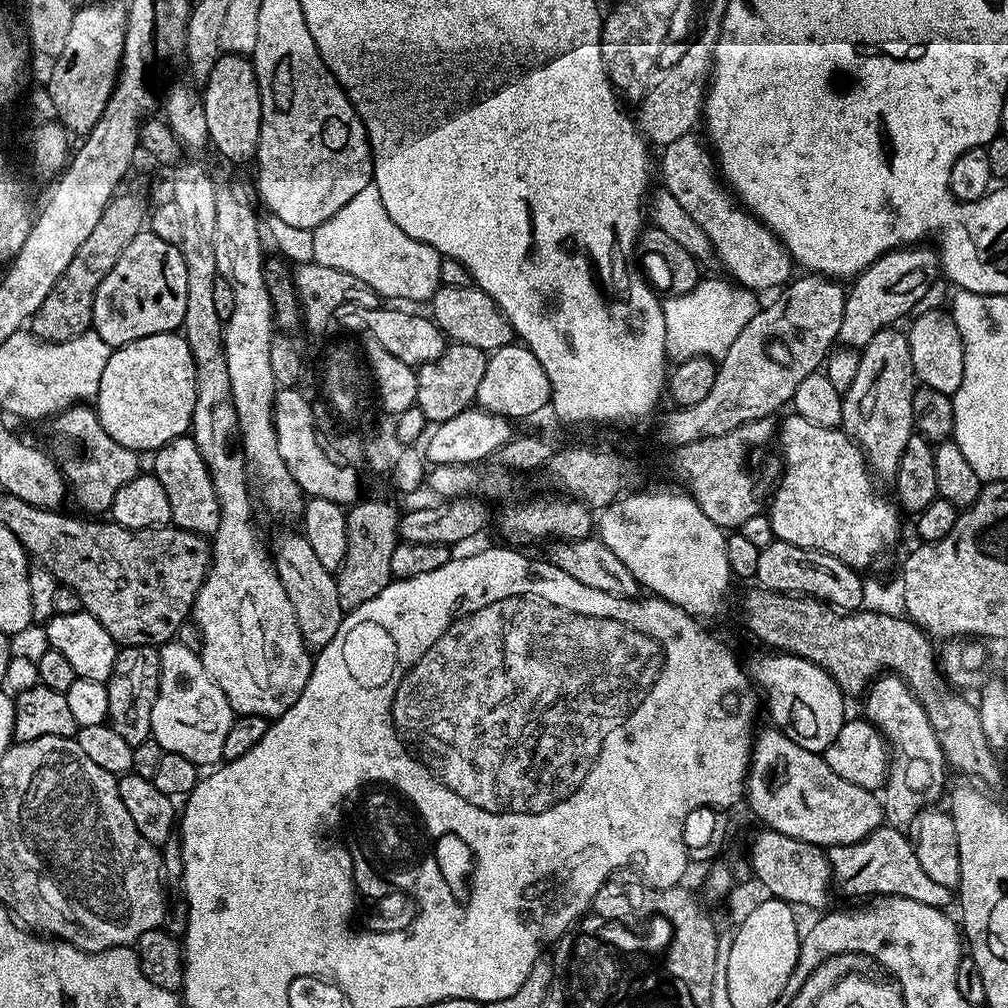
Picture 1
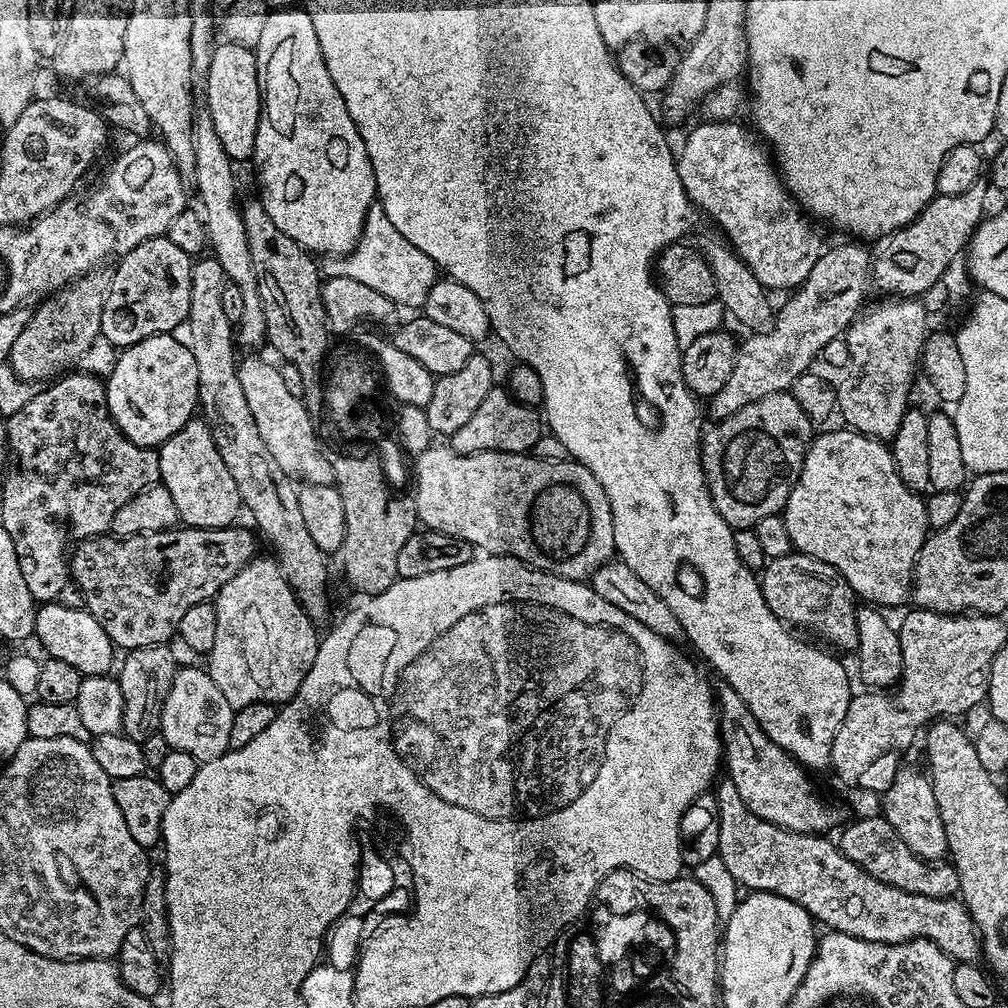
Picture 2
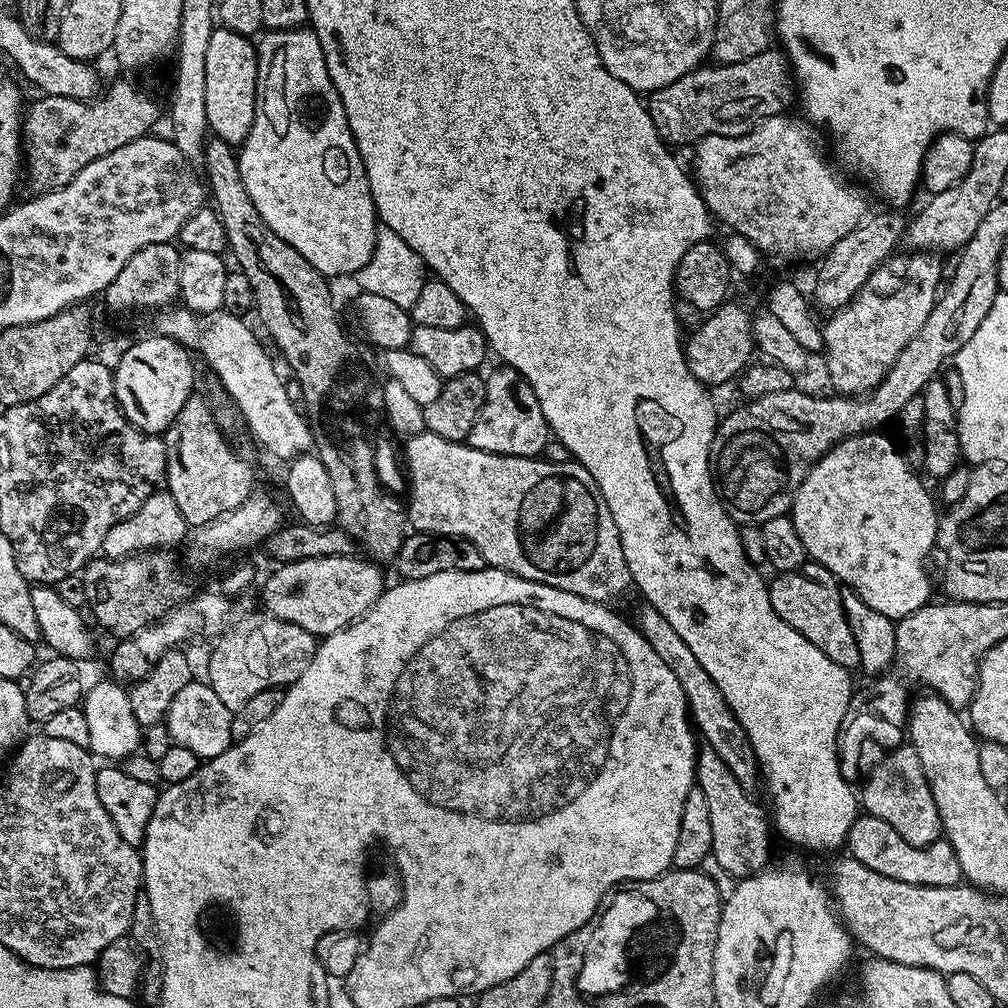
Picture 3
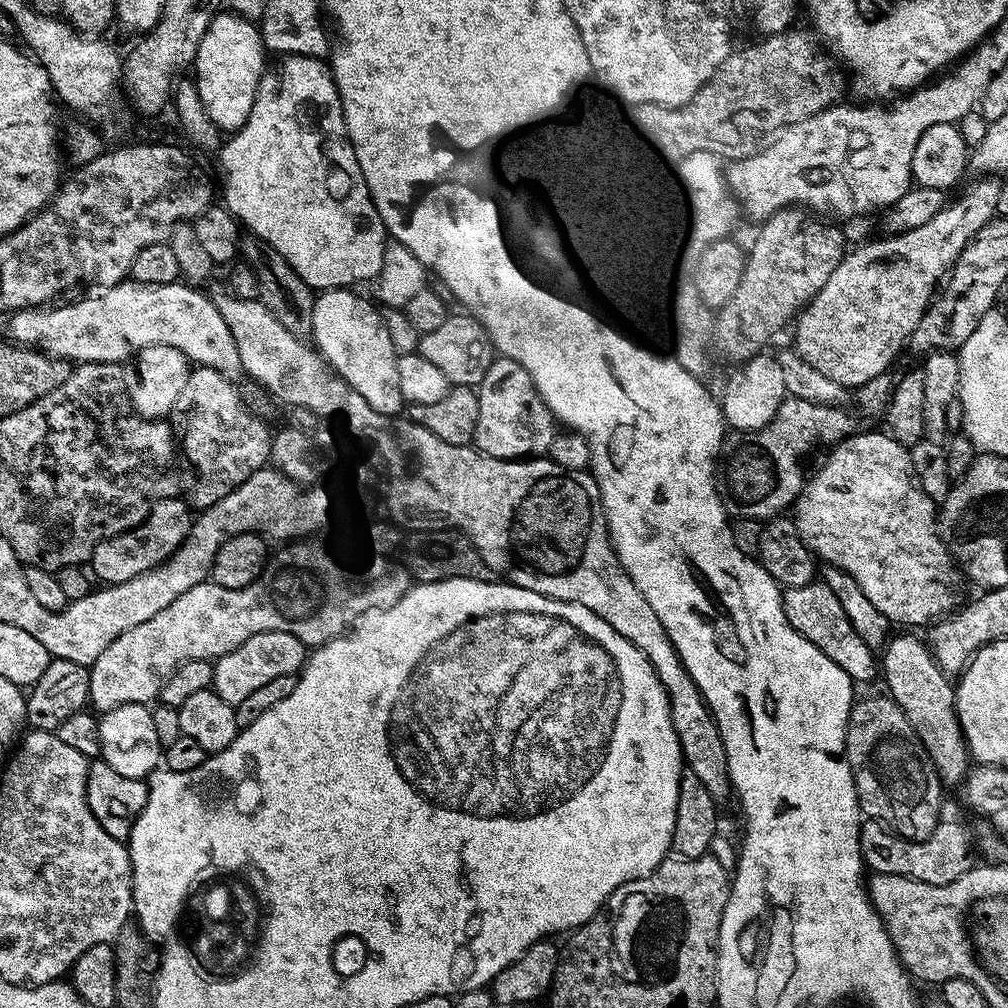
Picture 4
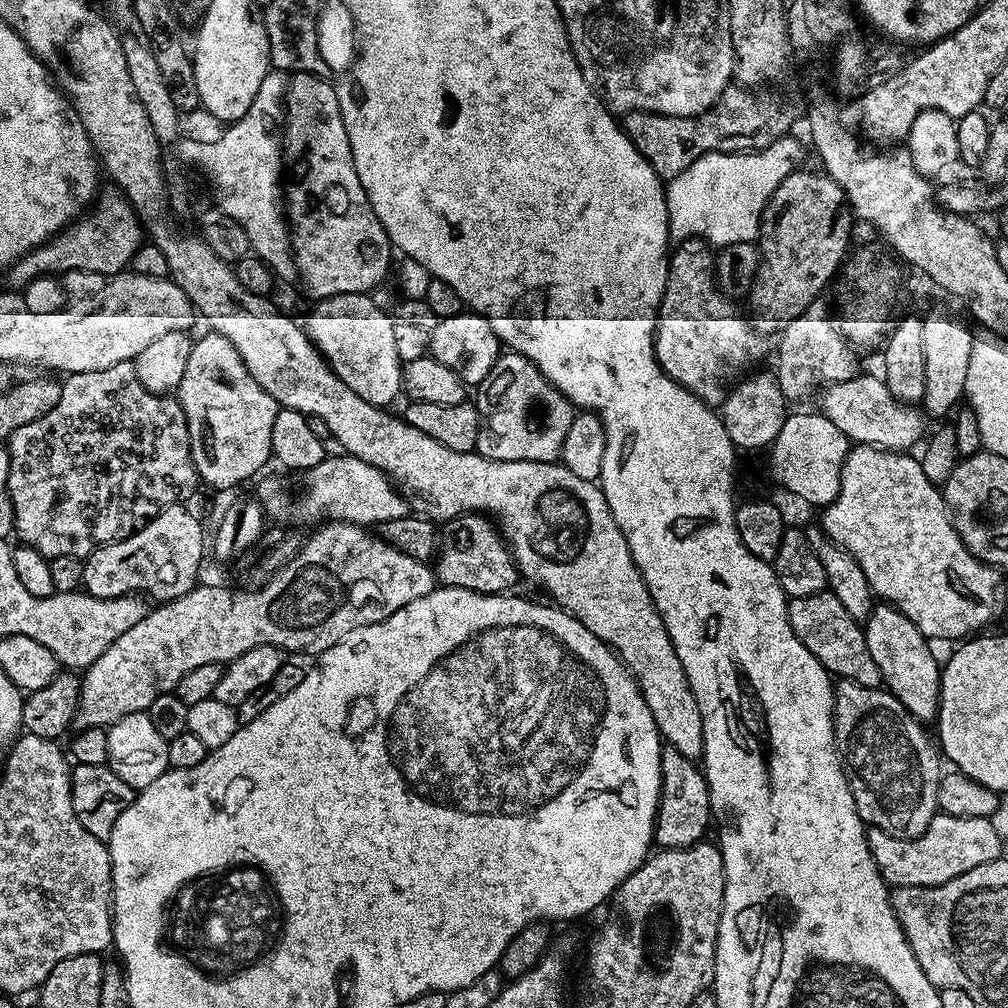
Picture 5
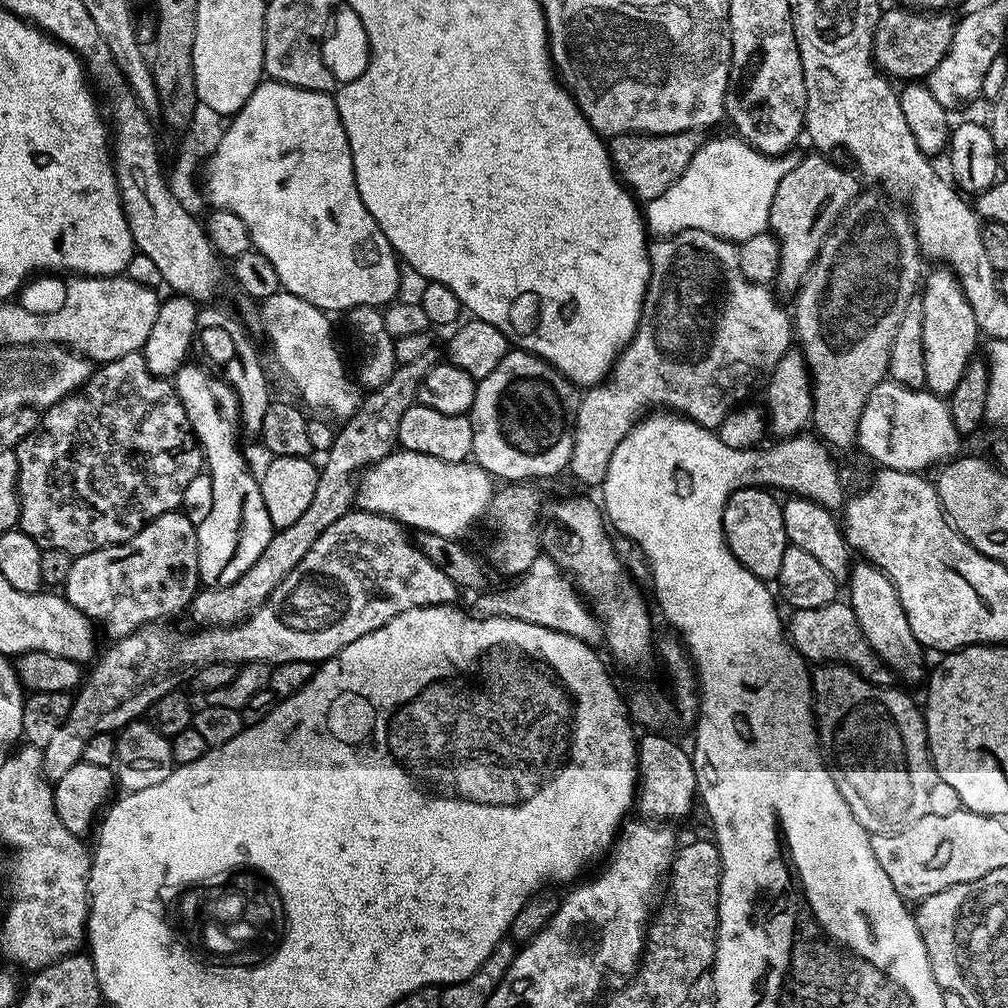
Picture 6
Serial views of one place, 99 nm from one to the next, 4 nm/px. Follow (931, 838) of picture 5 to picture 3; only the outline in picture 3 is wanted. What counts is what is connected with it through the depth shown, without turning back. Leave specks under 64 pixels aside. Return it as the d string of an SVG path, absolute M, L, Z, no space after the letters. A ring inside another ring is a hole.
M867 814L857 815L848 831L846 848L854 858L858 858L858 862L862 862L862 866L870 866L870 870L878 870L878 874L886 874L886 878L894 878L897 882L910 882L910 886L937 888L954 886L962 880L958 854L954 854L954 846L950 846L947 838L935 840L919 848L906 842L906 838L902 838L902 834L898 834L898 830L890 826L890 822L882 822L882 818Z

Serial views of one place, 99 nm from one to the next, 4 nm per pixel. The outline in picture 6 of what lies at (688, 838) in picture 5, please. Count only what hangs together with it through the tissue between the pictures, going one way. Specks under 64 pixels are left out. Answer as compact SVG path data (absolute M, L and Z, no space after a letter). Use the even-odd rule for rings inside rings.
M652 730L641 735L636 745L636 770L638 773L638 787L636 789L635 807L645 821L648 822L672 822L668 820L680 820L692 812L692 807L697 807L696 775L694 774L694 762L691 751L680 744L675 744L668 736L660 736L659 731Z

